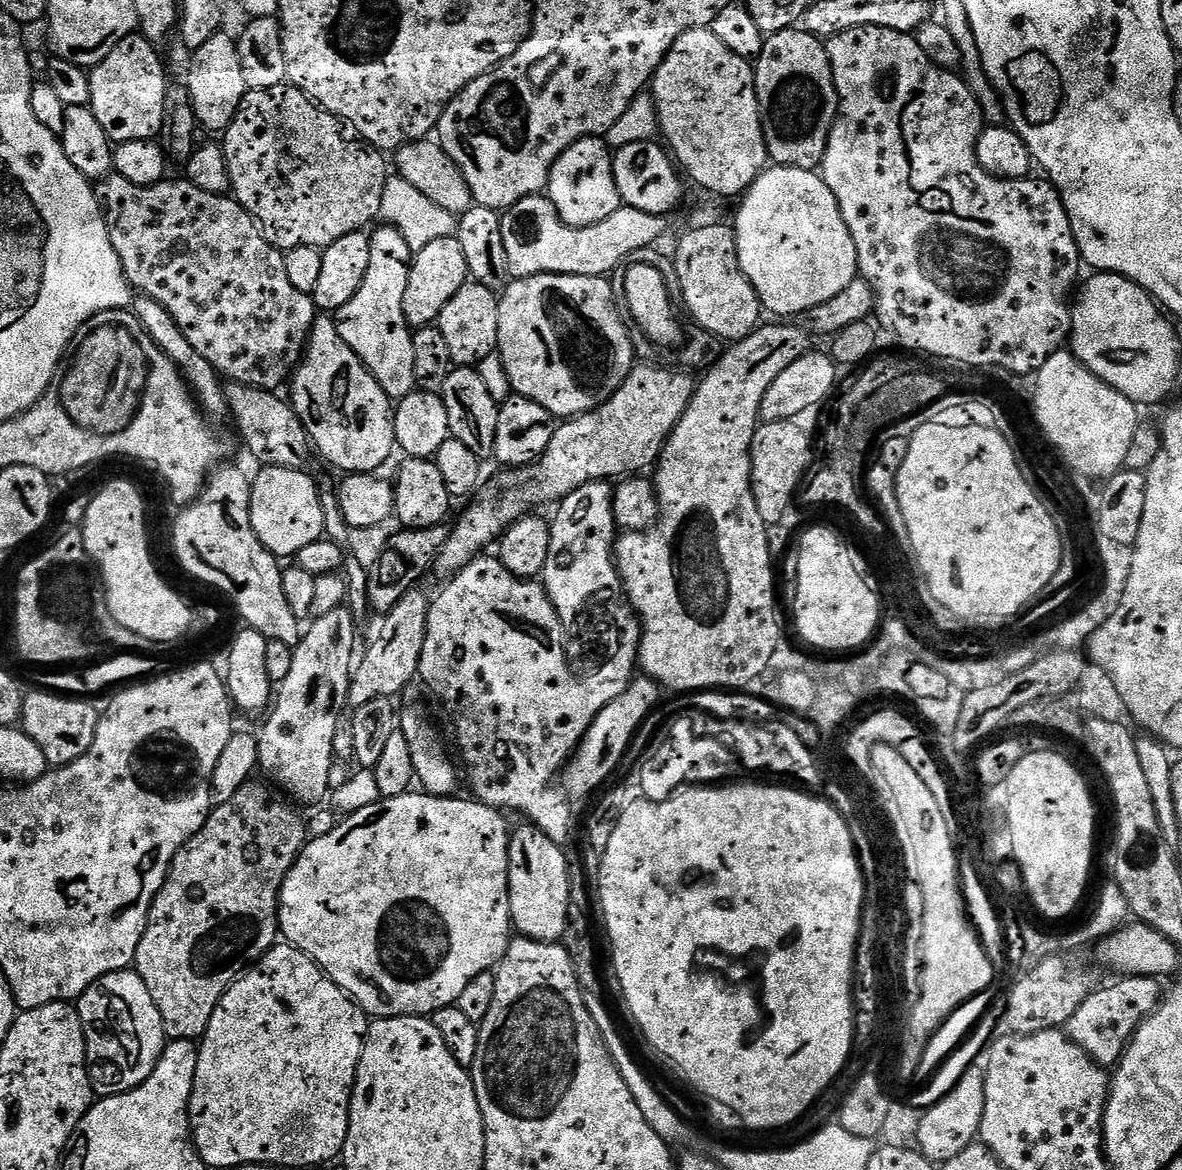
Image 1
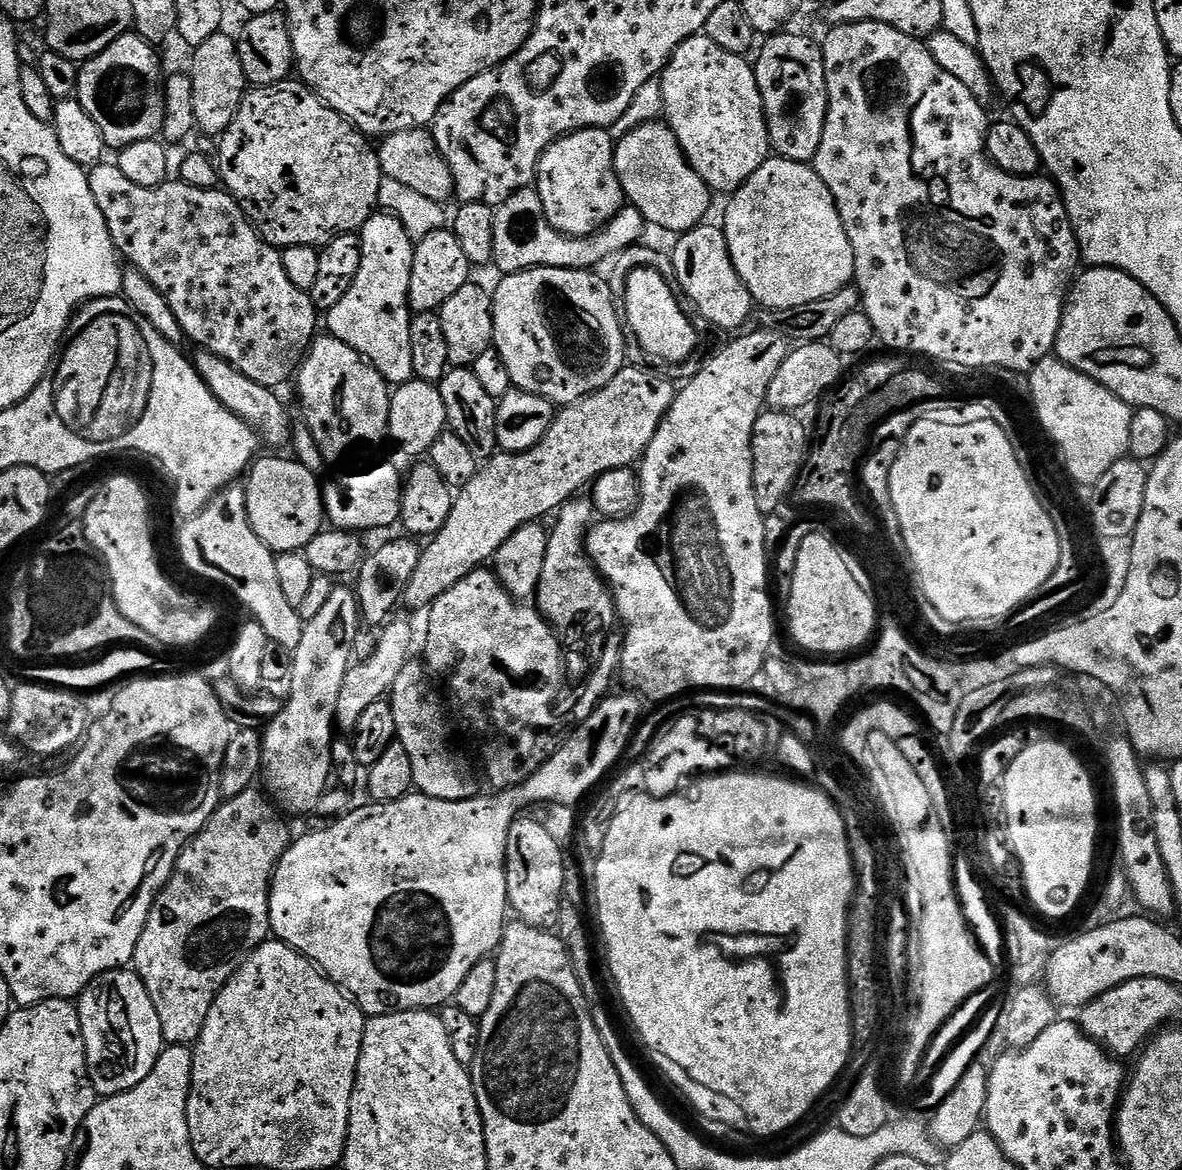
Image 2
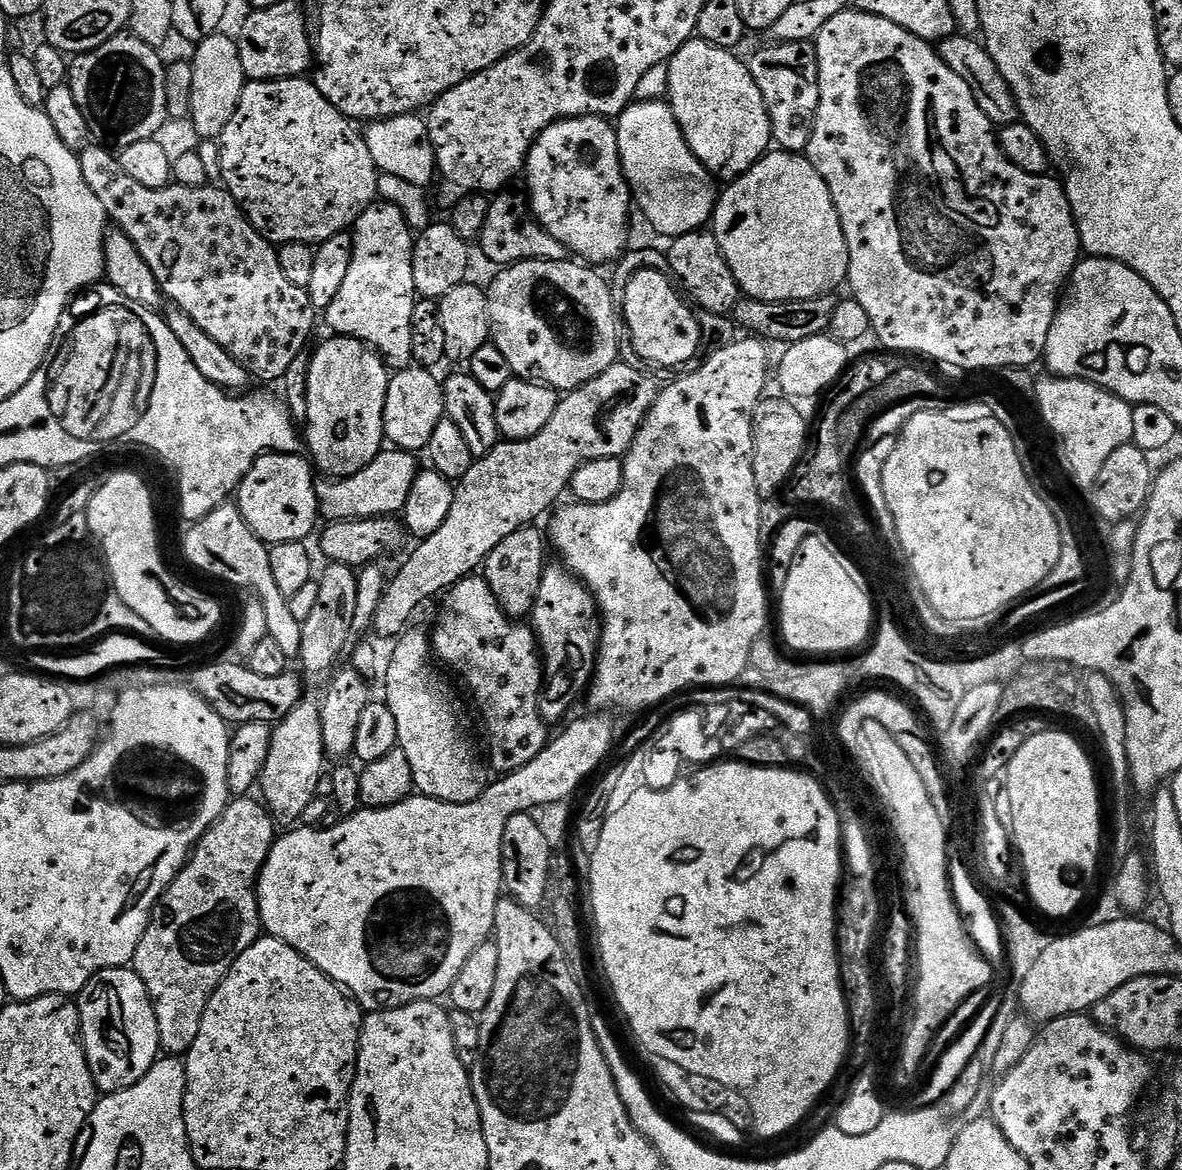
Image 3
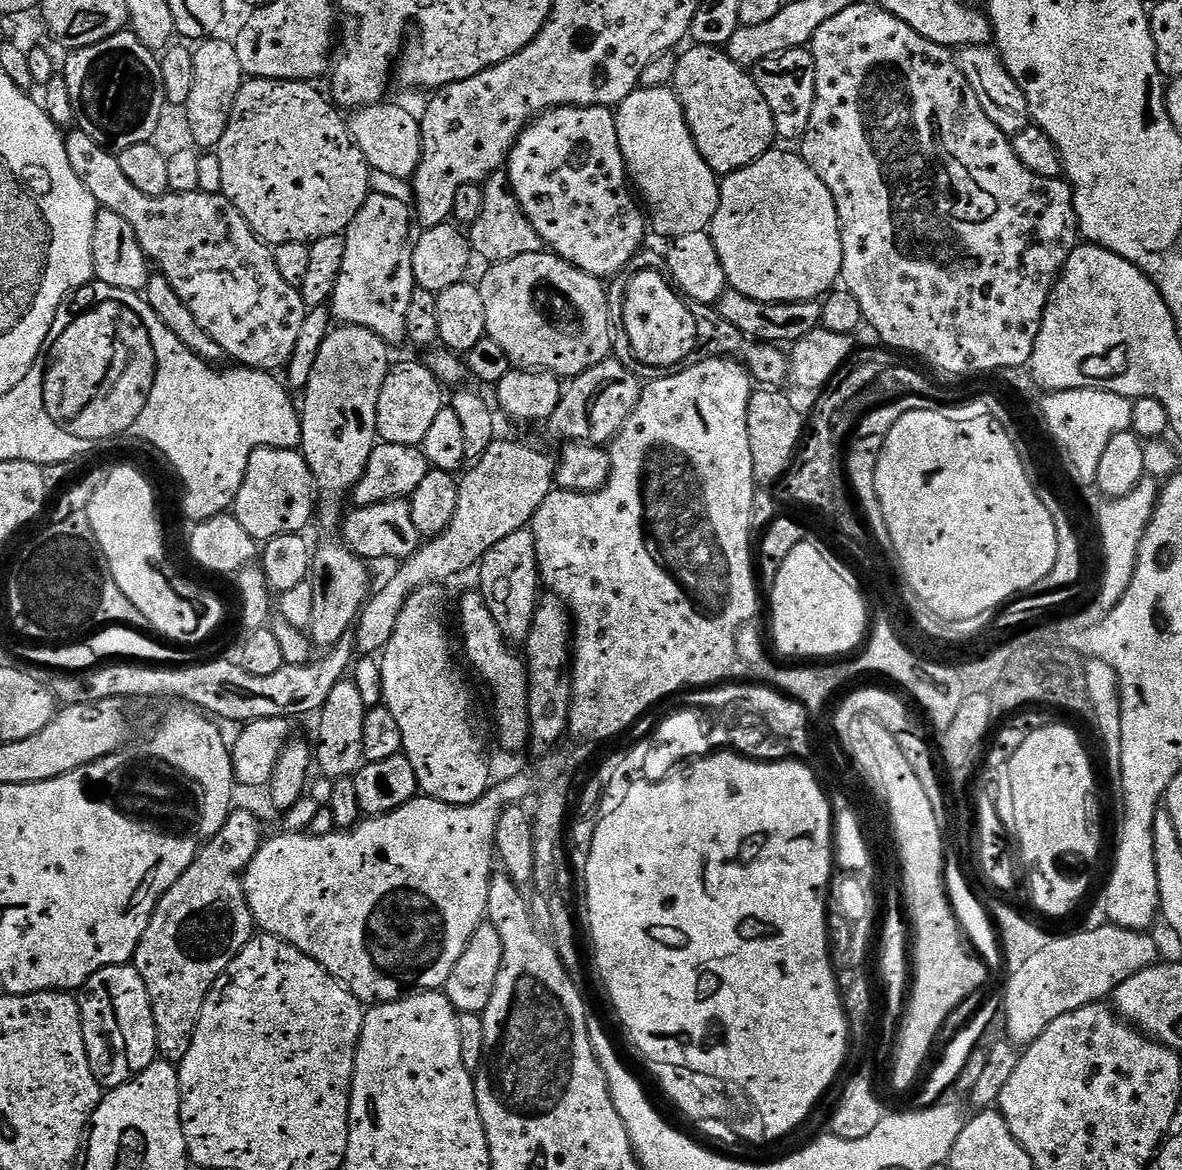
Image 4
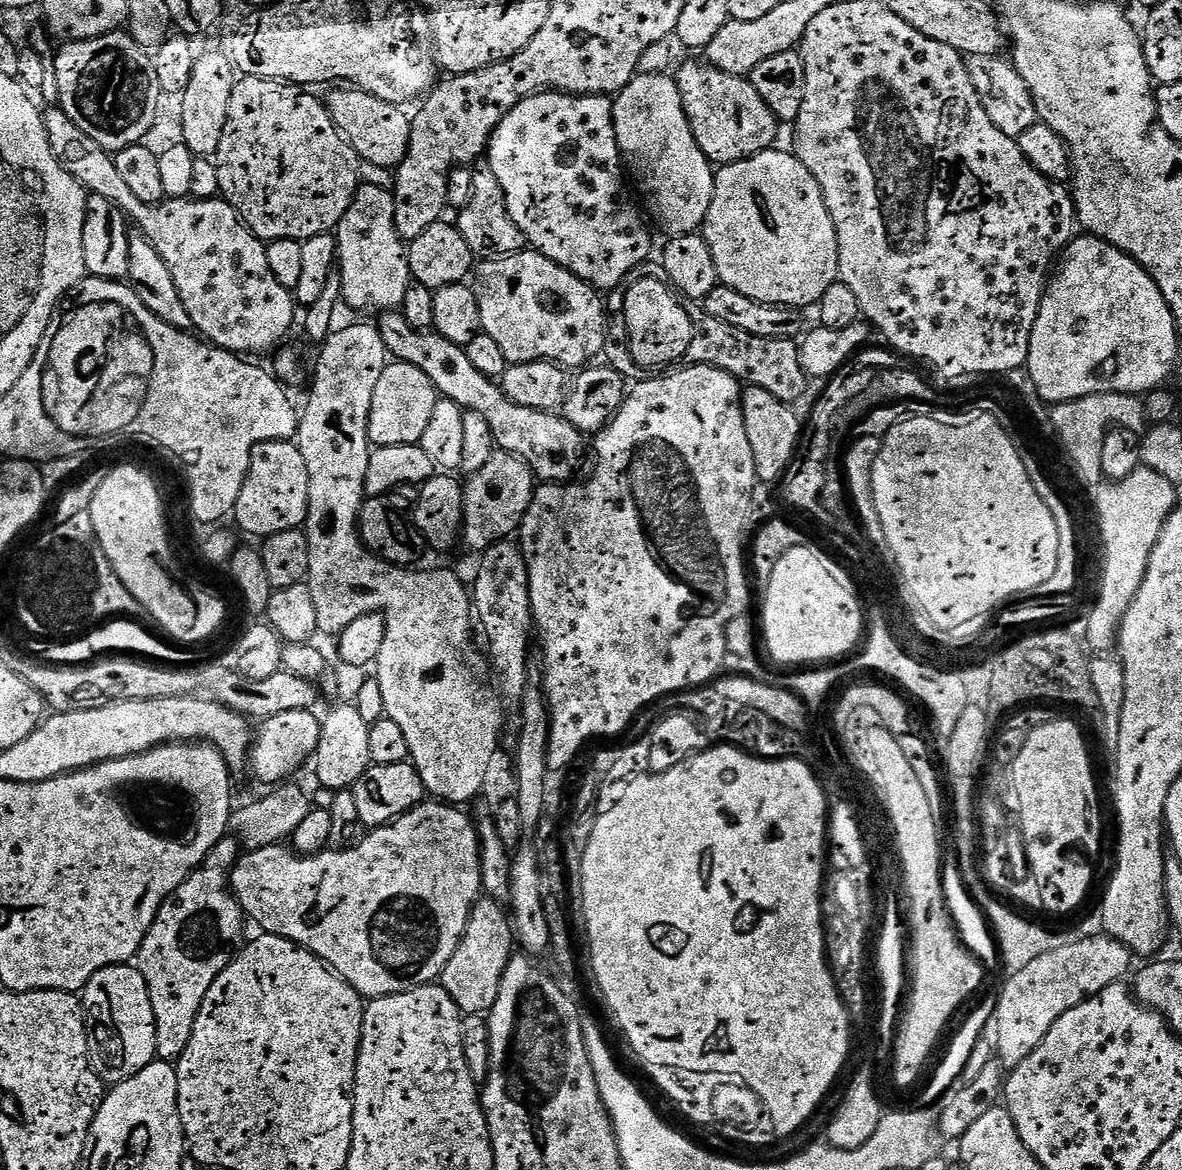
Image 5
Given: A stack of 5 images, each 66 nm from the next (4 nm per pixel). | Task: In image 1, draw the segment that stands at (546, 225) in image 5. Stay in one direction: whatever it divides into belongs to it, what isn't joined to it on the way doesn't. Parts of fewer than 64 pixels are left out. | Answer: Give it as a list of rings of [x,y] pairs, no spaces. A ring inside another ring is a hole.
[[[583,136],[574,142],[554,162],[546,195],[554,206],[558,218],[566,226],[585,228],[594,226],[622,207],[618,182],[614,178],[613,149],[600,136]]]

